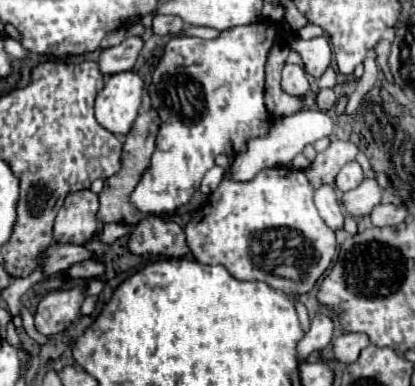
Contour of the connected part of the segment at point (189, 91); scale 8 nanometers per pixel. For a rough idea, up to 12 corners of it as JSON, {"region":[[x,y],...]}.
{"region":[[274,23],[172,37],[162,125],[130,197],[174,213],[216,155],[268,135]]}

